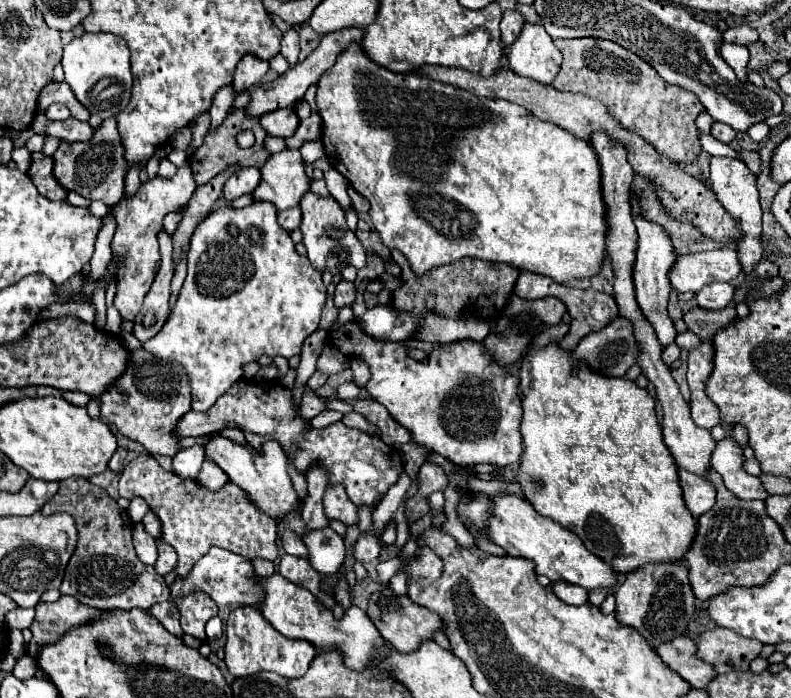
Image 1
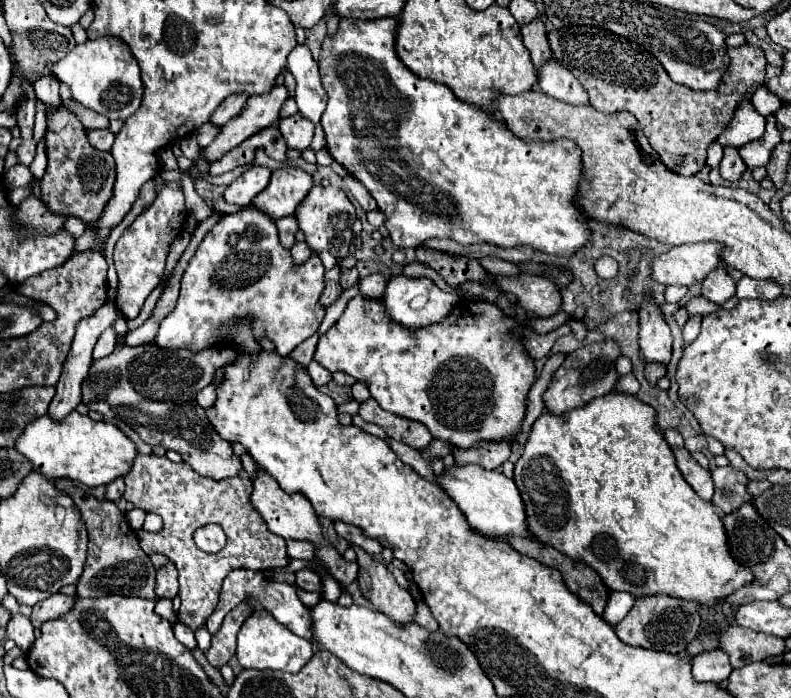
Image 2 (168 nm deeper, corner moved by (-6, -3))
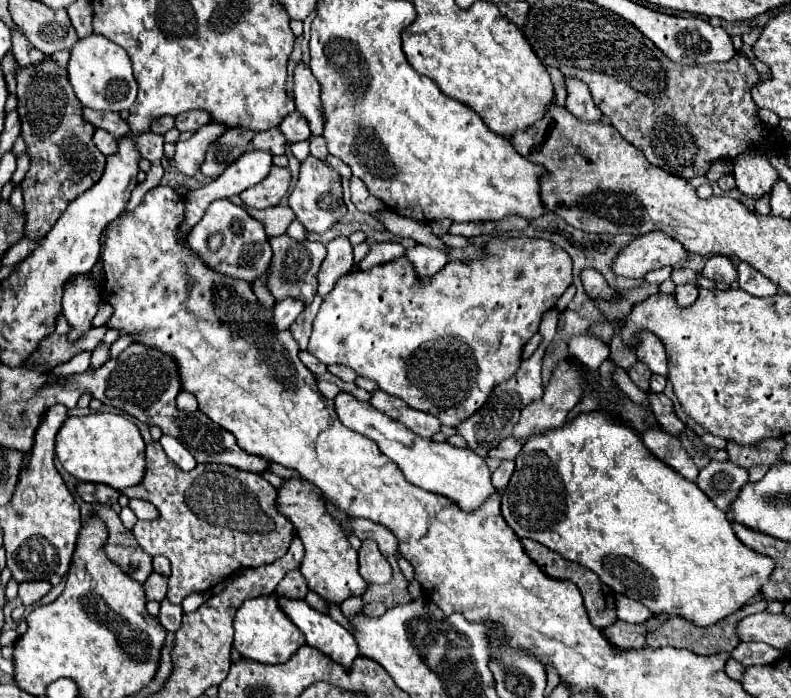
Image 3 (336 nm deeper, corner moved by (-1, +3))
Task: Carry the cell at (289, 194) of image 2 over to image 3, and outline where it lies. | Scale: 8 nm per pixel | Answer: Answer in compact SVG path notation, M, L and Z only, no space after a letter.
M272 166L268 178L260 182L260 186L252 186L252 190L244 190L240 198L246 206L258 208L258 210L278 206L290 188L290 180L292 180L292 174L288 168Z

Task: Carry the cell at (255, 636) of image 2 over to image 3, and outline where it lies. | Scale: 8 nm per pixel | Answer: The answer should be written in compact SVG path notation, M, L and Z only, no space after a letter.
M274 596L246 600L238 608L234 618L234 648L240 652L242 658L250 658L262 664L280 664L286 662L304 644L306 640L300 630L296 630L296 626L292 626L292 622L288 622L288 618L280 614Z

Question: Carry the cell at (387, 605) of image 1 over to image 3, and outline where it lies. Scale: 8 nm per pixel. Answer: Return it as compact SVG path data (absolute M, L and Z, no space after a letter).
M364 542L358 550L360 576L368 584L388 584L392 580L392 568L388 560L380 554L376 542Z

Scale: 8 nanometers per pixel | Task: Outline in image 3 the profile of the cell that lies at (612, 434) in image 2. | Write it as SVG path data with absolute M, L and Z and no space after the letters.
M604 410L582 412L582 414L574 416L572 420L568 420L564 426L560 426L556 430L532 434L522 444L522 450L516 456L516 470L514 470L508 486L502 492L502 516L508 522L508 526L518 534L518 538L532 538L532 540L544 544L546 548L558 552L562 558L590 568L614 592L622 592L626 596L642 602L654 614L660 614L660 612L678 614L678 616L684 616L698 626L710 626L716 620L720 620L720 618L732 614L734 610L742 608L754 594L760 592L760 586L768 580L770 572L774 570L772 558L764 558L762 554L756 554L756 552L748 550L732 534L732 526L730 526L730 520L728 520L726 512L716 508L714 502L708 496L704 496L704 492L694 482L688 482L686 478L676 474L676 470L670 470L670 466L666 466L664 462L654 458L648 452L648 448L644 446L642 438L630 426L626 426L626 422L620 422L620 418L616 418L616 414L604 412Z

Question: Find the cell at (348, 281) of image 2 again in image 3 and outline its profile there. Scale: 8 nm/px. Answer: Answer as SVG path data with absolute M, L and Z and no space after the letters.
M336 238L326 248L328 248L328 256L318 274L318 294L322 298L352 268L352 246L350 246L348 238Z

